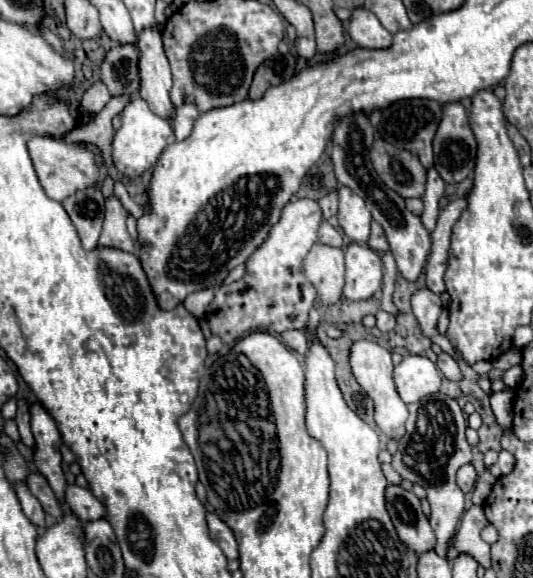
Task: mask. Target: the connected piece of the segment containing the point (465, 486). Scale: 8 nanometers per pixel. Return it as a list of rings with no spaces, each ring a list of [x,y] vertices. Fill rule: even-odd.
[[[466,464],[458,470],[458,486],[462,488],[462,492],[470,492],[476,484],[476,470],[472,468],[472,464]]]

